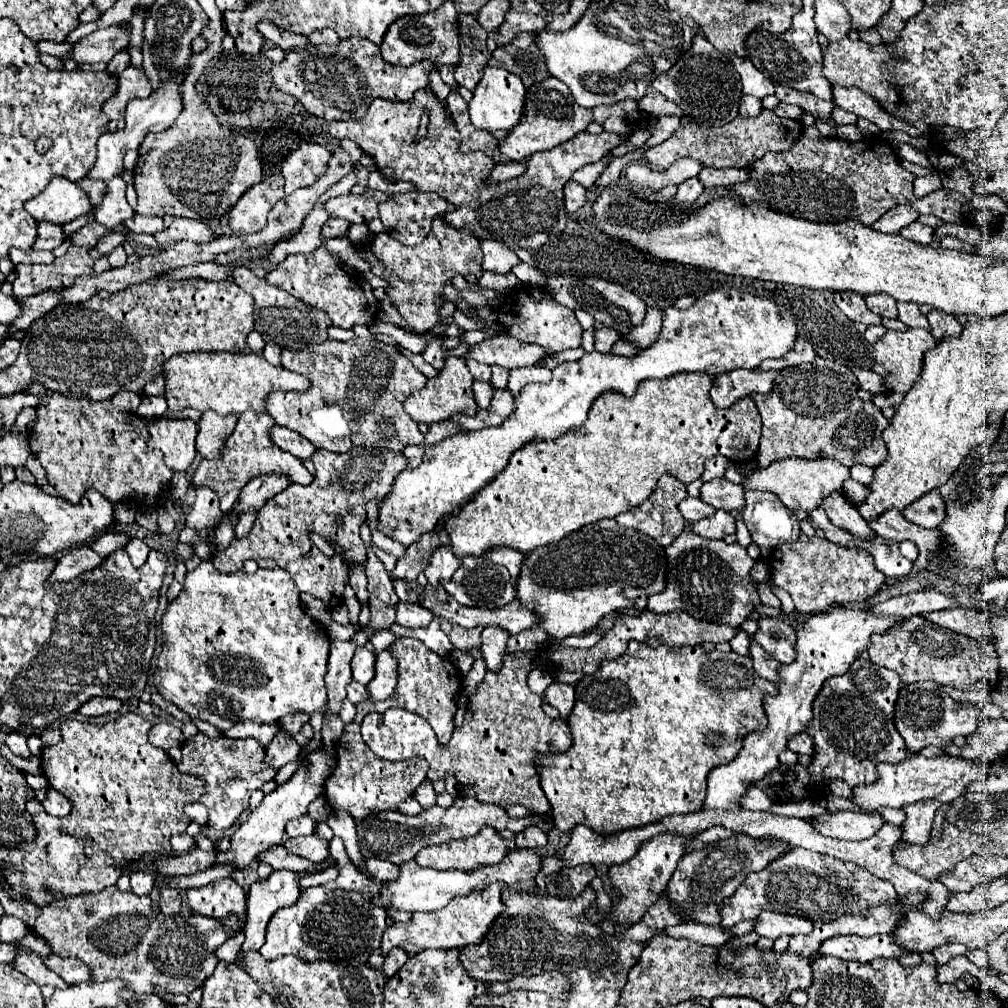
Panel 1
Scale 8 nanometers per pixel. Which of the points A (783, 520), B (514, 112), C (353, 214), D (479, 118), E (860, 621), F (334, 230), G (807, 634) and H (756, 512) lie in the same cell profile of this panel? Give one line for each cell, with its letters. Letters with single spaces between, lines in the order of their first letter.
A H
B D
C
E G
F

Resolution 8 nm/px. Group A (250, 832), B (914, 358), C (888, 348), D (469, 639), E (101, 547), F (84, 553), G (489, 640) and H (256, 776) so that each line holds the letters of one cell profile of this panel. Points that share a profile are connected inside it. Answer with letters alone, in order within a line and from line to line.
A
B C
D
E
F
G
H

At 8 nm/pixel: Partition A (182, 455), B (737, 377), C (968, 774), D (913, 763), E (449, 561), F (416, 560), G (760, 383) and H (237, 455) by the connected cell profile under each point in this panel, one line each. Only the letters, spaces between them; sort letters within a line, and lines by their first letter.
A
B G
C D
E
F
H

